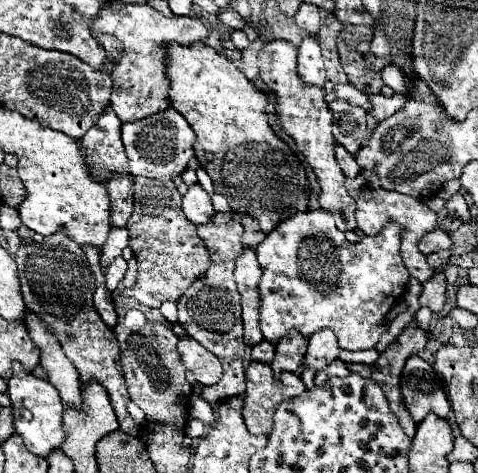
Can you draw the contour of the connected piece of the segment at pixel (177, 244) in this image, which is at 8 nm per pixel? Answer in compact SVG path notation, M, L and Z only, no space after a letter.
M136 177L134 213L126 225L130 231L130 249L138 261L138 277L130 295L146 307L160 307L164 301L178 301L192 281L204 277L204 271L210 267L208 249L196 235L196 227L186 219L180 203L182 195L174 181Z

